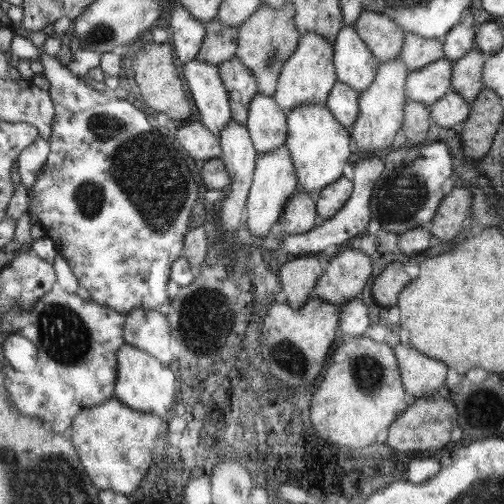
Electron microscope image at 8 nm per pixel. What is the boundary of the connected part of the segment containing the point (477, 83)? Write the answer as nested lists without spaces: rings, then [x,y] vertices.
[[[473,48],[455,61],[451,69],[451,90],[469,104],[475,100],[479,90],[483,88],[481,66],[483,66],[483,56],[479,54],[479,50]]]

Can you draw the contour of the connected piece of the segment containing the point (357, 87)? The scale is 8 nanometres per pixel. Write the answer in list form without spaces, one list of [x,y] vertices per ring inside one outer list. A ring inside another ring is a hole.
[[[342,24],[342,28],[339,28],[338,36],[335,36],[333,49],[334,66],[338,81],[351,86],[357,94],[367,90],[373,83],[378,64],[374,58],[374,54],[367,48],[367,44],[355,32],[353,24]]]

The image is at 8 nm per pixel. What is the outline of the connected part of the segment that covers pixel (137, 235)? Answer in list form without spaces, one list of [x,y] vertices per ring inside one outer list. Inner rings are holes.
[[[42,50],[38,60],[43,66],[42,75],[49,82],[54,115],[48,140],[50,151],[28,189],[28,215],[37,218],[41,231],[66,260],[78,287],[86,290],[89,300],[107,305],[124,317],[135,308],[165,309],[167,276],[171,263],[181,257],[187,220],[193,202],[197,202],[193,176],[171,140],[151,128],[137,106],[133,108],[119,96],[94,90]]]

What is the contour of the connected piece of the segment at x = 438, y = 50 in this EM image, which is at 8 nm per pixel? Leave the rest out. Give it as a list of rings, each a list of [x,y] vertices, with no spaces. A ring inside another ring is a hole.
[[[407,32],[402,42],[402,50],[398,54],[399,60],[407,66],[407,72],[415,72],[417,68],[423,68],[427,64],[434,63],[442,58],[442,39],[431,40],[431,38],[421,38],[417,34]]]

